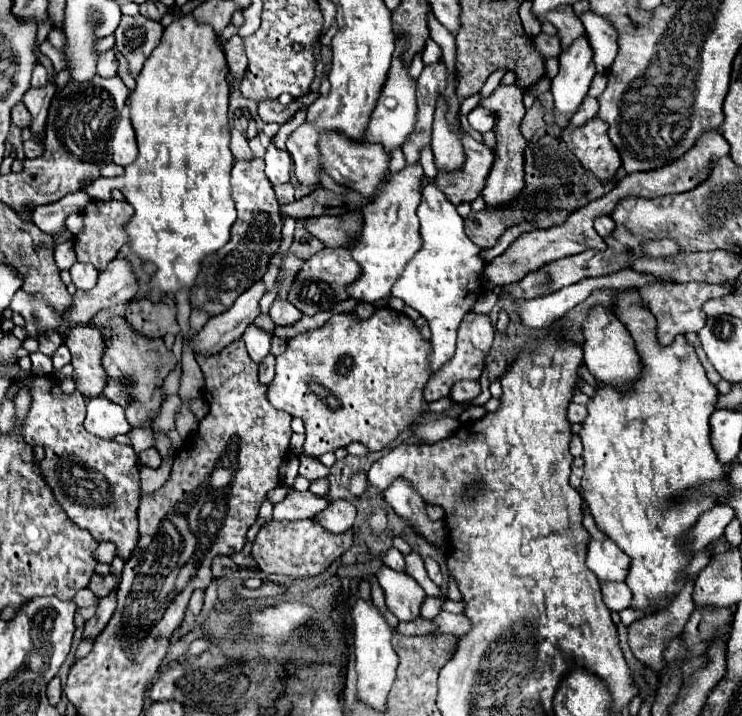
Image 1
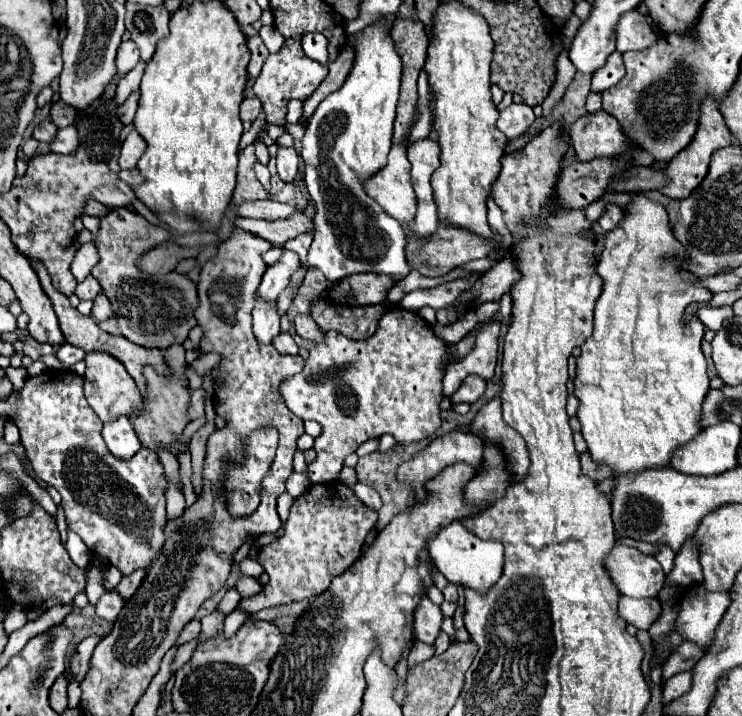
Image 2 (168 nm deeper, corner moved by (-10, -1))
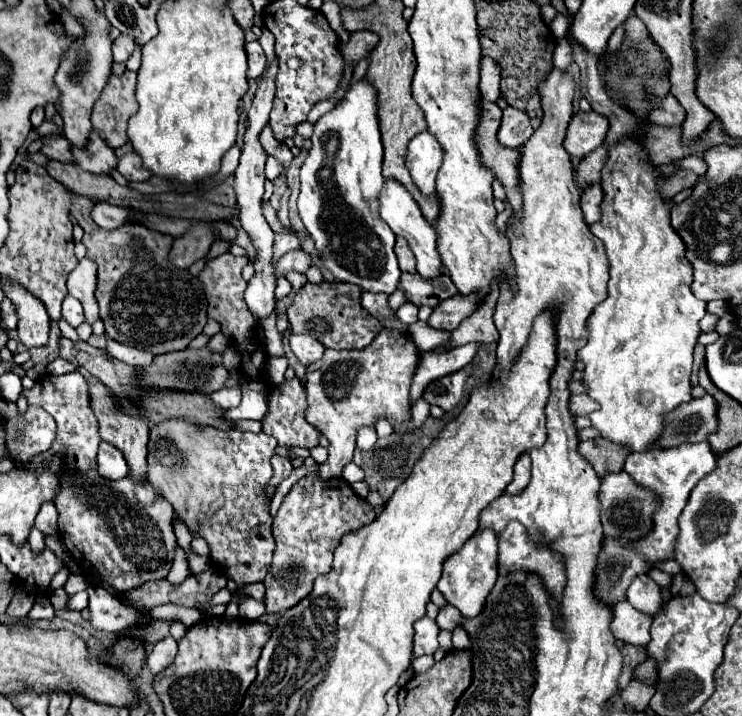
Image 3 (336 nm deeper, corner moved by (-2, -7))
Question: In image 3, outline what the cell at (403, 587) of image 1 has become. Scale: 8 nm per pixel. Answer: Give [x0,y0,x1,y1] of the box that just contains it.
[414,617,438,657]

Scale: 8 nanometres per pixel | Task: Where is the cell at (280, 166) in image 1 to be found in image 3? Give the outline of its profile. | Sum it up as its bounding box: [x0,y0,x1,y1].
[260,125,294,169]

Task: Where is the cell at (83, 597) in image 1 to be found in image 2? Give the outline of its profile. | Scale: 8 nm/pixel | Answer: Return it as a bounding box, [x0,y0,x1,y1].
[96,591,124,621]

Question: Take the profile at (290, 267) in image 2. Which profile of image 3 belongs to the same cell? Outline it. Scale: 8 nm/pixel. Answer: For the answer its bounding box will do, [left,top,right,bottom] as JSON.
[274,251,312,277]

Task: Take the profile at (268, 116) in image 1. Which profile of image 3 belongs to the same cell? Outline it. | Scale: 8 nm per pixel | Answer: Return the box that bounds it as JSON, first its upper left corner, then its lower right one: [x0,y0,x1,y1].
[342,31,378,67]

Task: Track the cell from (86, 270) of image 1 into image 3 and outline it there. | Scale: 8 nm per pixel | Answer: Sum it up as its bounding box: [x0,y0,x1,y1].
[62,295,84,327]

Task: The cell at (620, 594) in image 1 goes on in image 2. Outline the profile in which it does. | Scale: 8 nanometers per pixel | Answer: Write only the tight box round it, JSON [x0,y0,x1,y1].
[618,595,660,629]

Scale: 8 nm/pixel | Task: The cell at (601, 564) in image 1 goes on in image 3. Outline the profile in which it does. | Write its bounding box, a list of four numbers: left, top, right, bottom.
[626,573,662,615]

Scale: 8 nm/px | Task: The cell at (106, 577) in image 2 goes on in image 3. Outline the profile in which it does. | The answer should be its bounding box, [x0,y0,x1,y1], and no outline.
[66,591,88,611]

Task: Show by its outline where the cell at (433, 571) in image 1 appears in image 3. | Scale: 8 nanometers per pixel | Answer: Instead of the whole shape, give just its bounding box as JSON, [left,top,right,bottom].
[436,605,460,631]

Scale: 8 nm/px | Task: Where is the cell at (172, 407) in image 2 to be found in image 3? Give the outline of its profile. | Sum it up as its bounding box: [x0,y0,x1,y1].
[148,419,276,585]

